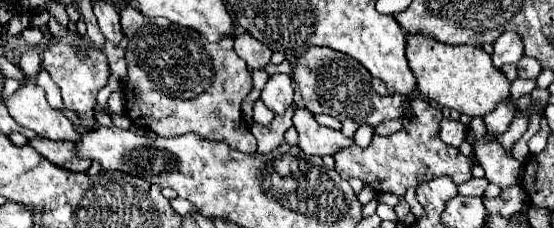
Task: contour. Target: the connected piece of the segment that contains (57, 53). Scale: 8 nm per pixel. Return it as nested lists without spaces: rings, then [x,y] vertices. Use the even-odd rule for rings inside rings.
[[[54,42],[42,56],[44,68],[48,70],[48,74],[52,76],[52,80],[58,84],[58,88],[62,90],[62,100],[64,100],[64,108],[76,110],[82,118],[82,126],[92,128],[96,124],[94,120],[94,104],[96,104],[96,94],[98,90],[108,82],[110,78],[110,66],[108,66],[108,58],[104,52],[96,50],[94,46],[88,46],[84,50],[84,54],[80,54],[72,44],[64,44],[64,42]]]

